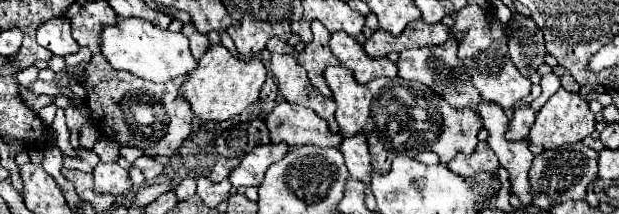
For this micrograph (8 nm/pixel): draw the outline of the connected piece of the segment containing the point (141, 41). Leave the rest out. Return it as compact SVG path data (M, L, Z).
M123 18L119 24L109 24L107 28L103 28L101 52L115 70L127 70L153 82L167 82L197 68L197 60L191 56L189 40L187 36L183 36L183 32L163 30L161 26L139 18Z

